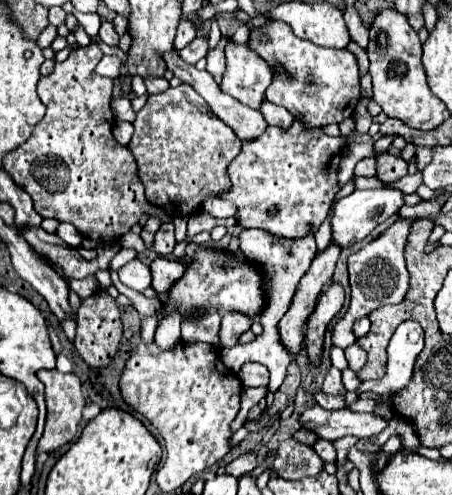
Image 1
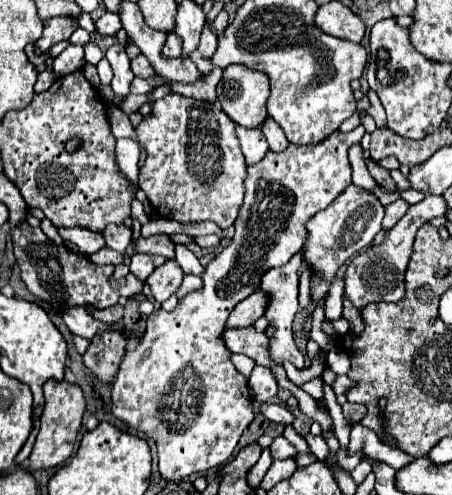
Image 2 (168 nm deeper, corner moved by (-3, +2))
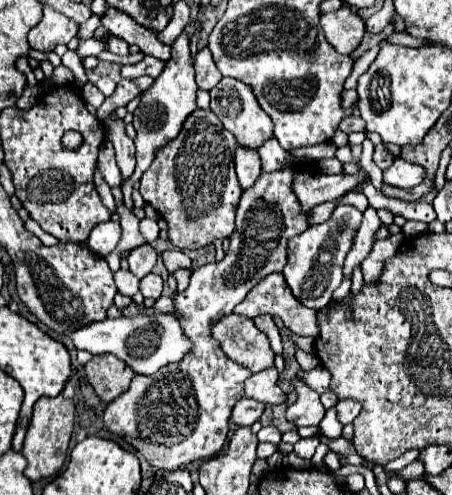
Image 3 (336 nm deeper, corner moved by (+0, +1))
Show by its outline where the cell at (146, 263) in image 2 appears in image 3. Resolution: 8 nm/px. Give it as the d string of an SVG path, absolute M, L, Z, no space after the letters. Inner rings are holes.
M148 243L142 245L142 247L132 249L130 255L126 257L126 261L128 261L128 265L130 265L130 271L132 271L138 279L146 277L146 275L152 271L152 267L156 265L156 259L158 259L158 253L156 253L156 249L154 249L152 245L148 245Z

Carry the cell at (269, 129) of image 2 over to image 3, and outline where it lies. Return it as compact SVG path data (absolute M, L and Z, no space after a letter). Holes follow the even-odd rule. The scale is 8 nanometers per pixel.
M276 137L268 139L268 143L264 143L264 147L260 147L258 155L262 161L262 171L266 171L266 173L278 171L288 163L286 151L280 147L280 143L276 143Z

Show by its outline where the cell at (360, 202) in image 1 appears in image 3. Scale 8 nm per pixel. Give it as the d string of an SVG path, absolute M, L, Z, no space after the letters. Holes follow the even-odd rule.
M338 205L326 223L312 225L304 233L288 241L288 263L284 267L284 279L292 295L314 311L326 307L334 289L342 283L342 263L352 247L352 235L358 231L362 213L350 205Z

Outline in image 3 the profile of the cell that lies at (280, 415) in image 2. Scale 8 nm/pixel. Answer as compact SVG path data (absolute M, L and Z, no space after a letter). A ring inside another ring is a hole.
M242 397L234 409L232 409L232 415L230 415L230 421L236 423L236 425L252 425L254 421L260 419L264 411L264 403L256 401L256 399L250 399L250 397Z

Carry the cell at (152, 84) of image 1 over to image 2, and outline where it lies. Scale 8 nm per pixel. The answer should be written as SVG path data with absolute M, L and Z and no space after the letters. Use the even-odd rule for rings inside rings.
M139 54L137 58L131 60L131 70L133 70L133 74L139 76L139 78L153 78L153 76L155 76L153 66L147 62L147 58L143 58L143 54Z

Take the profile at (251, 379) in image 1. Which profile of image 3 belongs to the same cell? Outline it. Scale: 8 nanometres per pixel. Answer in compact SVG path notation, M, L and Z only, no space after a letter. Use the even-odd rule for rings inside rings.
M268 367L264 371L252 373L252 377L246 381L246 395L252 399L258 399L262 403L272 403L272 405L286 405L286 393L278 387L276 381L278 373L276 367Z

